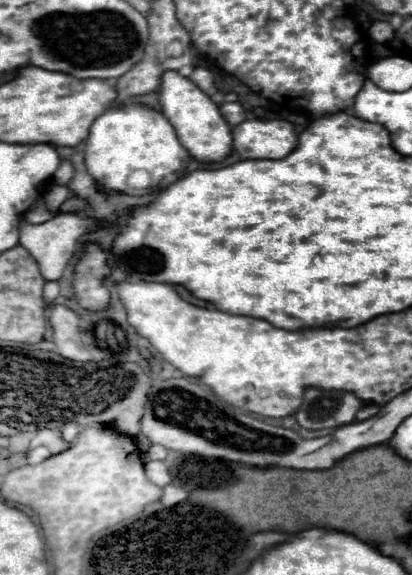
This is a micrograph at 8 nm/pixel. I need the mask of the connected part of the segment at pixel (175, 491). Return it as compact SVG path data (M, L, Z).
M168 484L168 486L164 488L164 496L162 496L160 502L162 502L164 508L172 508L172 506L184 502L186 498L188 498L188 492L186 492L184 488L180 488L180 486L176 486L176 484Z

